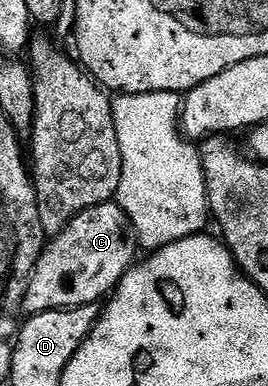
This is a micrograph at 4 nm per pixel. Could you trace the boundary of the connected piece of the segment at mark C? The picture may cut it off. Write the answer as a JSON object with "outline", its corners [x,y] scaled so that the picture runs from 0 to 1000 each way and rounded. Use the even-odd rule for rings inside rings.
{"outline":[[[410,518],[388,531],[317,544],[302,557],[276,562],[209,614],[172,627],[108,728],[101,762],[86,777],[90,803],[104,813],[164,811],[201,801],[269,801],[291,790],[351,790],[381,782],[440,738],[444,725],[474,710],[474,699],[507,684],[504,645],[511,648],[511,617],[504,596],[489,588],[489,562],[466,557],[466,547],[440,526]]]}

